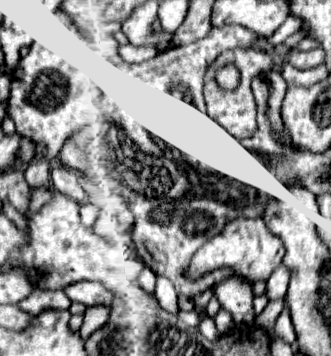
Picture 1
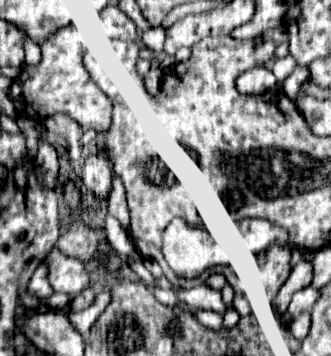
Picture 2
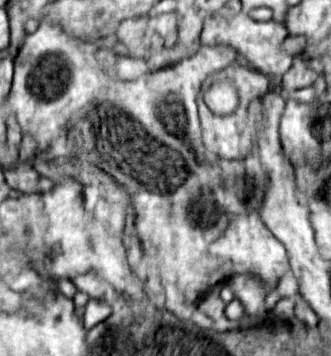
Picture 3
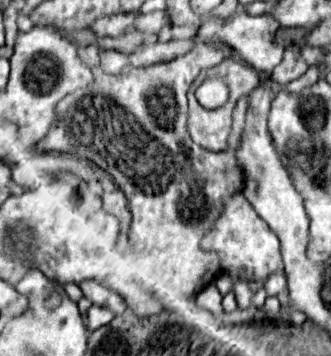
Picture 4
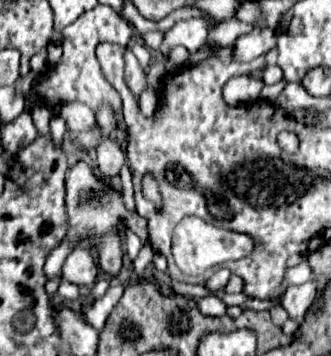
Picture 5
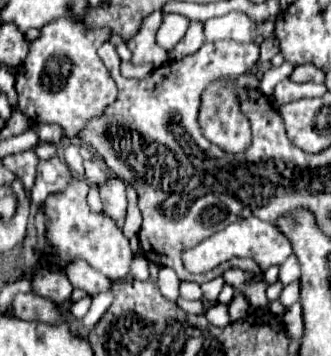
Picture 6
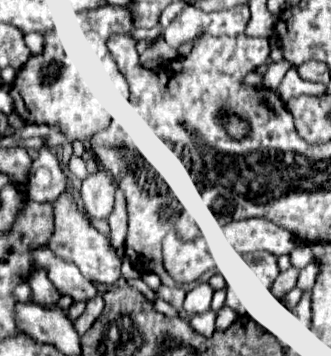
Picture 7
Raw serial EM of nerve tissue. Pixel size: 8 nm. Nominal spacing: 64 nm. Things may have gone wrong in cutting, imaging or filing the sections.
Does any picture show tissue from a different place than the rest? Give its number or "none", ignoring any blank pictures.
none

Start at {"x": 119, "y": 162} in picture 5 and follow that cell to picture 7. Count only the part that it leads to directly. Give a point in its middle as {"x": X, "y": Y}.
{"x": 97, "y": 192}

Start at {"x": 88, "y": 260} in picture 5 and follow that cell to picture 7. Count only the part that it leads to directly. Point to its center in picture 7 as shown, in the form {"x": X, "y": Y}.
{"x": 66, "y": 276}

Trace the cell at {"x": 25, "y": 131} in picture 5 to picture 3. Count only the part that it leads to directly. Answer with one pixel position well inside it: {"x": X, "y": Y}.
{"x": 26, "y": 178}

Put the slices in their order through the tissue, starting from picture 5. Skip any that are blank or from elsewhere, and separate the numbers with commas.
5, 2, 7, 6, 1, 3, 4

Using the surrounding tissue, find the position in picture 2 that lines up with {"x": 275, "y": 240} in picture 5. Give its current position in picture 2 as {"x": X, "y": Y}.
{"x": 288, "y": 230}

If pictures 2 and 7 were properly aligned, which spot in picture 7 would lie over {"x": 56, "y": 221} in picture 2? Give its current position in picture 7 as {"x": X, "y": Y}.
{"x": 54, "y": 223}

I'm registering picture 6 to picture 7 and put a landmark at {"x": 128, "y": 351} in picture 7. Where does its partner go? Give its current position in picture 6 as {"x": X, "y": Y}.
{"x": 139, "y": 343}

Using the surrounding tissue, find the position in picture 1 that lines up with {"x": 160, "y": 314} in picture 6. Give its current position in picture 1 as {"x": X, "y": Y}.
{"x": 154, "y": 315}

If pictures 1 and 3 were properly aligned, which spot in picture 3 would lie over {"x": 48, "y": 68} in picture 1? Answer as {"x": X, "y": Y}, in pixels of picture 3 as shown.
{"x": 55, "y": 49}

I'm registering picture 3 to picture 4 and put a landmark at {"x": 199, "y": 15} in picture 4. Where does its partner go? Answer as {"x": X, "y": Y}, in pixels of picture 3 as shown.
{"x": 202, "y": 18}

